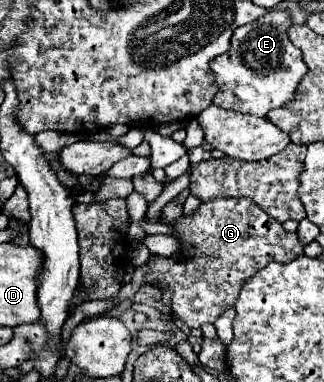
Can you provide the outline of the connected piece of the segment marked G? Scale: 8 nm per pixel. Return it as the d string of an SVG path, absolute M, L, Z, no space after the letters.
M216 198L202 202L196 212L170 222L180 242L180 252L164 258L152 254L144 284L172 292L172 314L162 316L164 322L180 320L188 328L214 324L224 306L234 306L242 284L262 270L268 262L292 262L304 254L304 244L296 232L286 232L280 222L272 220L250 198Z

